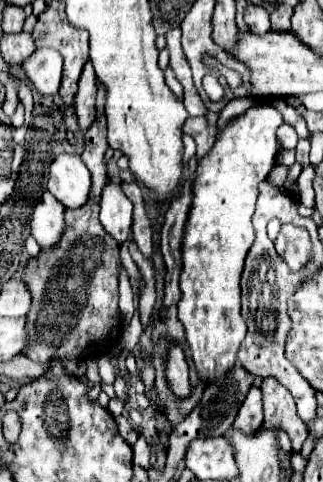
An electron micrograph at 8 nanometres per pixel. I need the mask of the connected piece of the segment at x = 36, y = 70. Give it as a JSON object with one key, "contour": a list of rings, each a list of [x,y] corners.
{"contour":[[[51,47],[35,49],[33,55],[23,61],[21,67],[39,93],[43,93],[43,95],[59,93],[63,57],[55,49],[51,49]]]}

